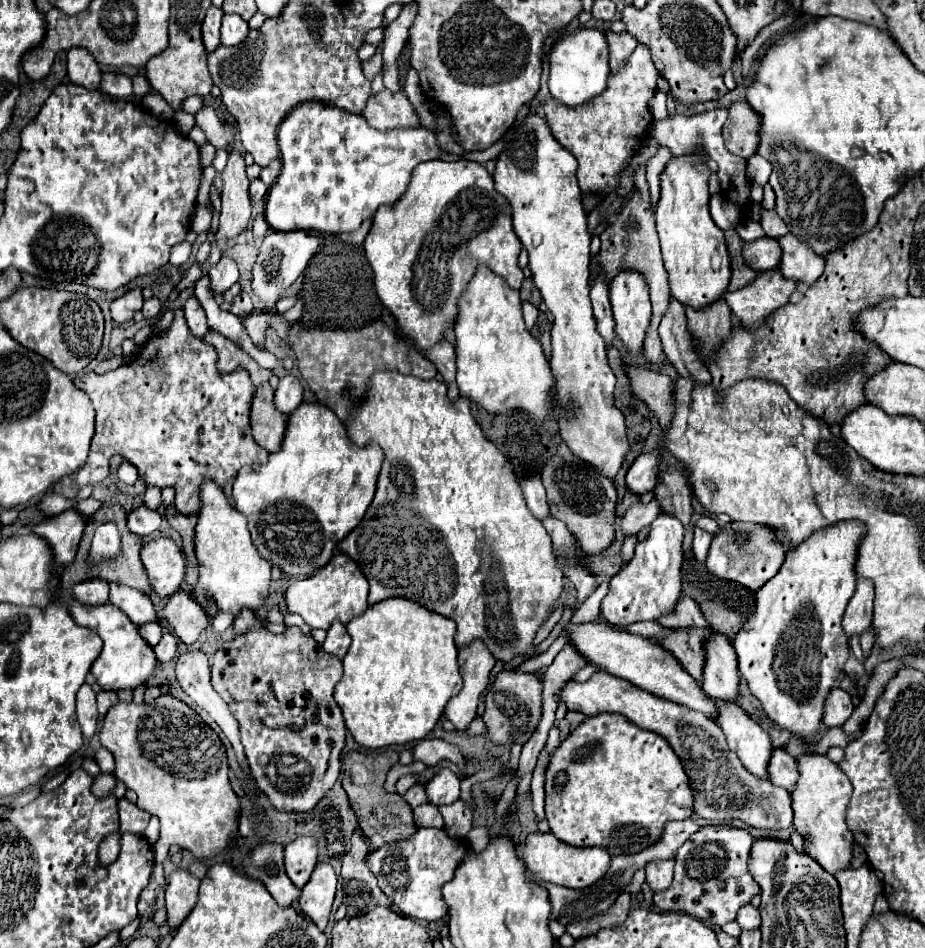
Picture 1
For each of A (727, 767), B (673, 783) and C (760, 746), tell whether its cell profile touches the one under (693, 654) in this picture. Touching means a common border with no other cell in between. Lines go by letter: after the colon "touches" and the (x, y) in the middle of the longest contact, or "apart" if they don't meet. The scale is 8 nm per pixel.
A: apart
B: apart
C: apart

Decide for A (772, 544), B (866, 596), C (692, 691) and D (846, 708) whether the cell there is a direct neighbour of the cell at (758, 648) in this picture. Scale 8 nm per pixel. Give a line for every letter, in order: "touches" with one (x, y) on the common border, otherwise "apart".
A: touches (774, 575)
B: touches (845, 610)
C: apart
D: touches (824, 703)

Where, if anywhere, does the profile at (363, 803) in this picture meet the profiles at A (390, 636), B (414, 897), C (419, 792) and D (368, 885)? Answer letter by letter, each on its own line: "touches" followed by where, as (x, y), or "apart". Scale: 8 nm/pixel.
A: touches (381, 747)
B: touches (394, 839)
C: touches (407, 803)
D: touches (365, 838)

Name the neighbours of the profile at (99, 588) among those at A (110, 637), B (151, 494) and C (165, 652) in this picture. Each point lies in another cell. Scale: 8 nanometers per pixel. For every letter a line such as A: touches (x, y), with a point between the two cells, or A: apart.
A: touches (87, 605)
B: apart
C: apart

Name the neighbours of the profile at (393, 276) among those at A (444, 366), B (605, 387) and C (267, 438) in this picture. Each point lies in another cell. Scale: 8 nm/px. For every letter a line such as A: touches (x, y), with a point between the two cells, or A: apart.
A: touches (433, 345)
B: touches (511, 211)
C: apart

